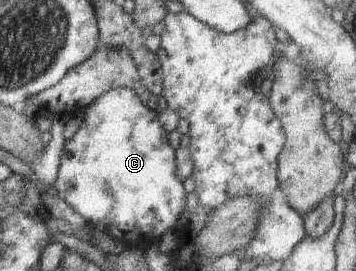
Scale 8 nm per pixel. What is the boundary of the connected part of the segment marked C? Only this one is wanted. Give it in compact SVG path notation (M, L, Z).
M120 88L110 90L107 94L94 100L94 103L90 104L90 106L84 110L84 115L78 131L70 140L65 142L64 154L62 154L59 169L59 178L54 186L56 192L64 202L84 218L87 225L90 224L96 229L106 231L112 238L122 240L126 246L136 246L142 250L146 250L153 245L158 245L160 238L162 238L168 230L172 230L173 232L177 230L177 223L181 219L184 208L187 209L186 202L189 200L188 194L186 194L186 188L184 188L184 182L181 180L181 177L178 176L177 152L172 148L172 144L169 145L169 142L166 140L166 130L162 128L161 122L159 121L160 114L147 108L134 90Z

